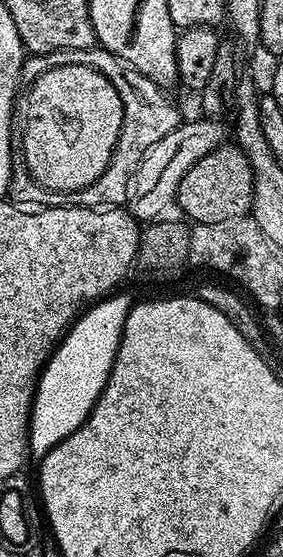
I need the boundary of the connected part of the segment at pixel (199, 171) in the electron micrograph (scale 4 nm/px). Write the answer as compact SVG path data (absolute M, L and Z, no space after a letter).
M225 141L218 149L206 153L198 165L191 167L178 185L175 206L181 207L193 224L217 223L231 219L243 219L252 210L252 170L246 153L235 142Z

